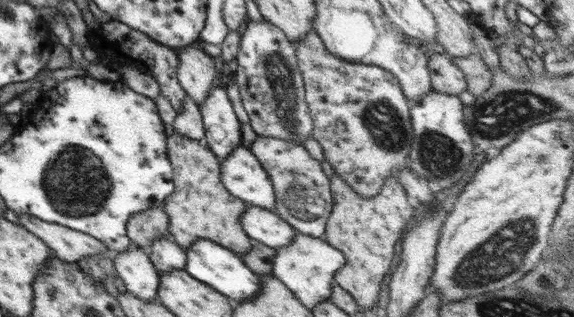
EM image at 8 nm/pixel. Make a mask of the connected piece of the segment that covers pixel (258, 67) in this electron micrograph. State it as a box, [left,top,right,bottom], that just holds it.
[236,19,313,144]

